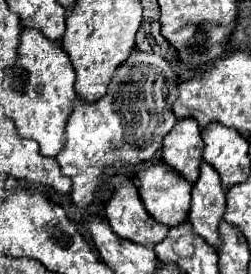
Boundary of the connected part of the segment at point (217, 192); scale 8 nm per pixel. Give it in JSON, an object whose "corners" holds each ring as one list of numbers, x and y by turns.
{"corners":[[203,163,199,181,193,185,189,221,193,231,215,249,221,247,219,223,225,215,225,205,225,189,221,185,219,173,211,165]]}

